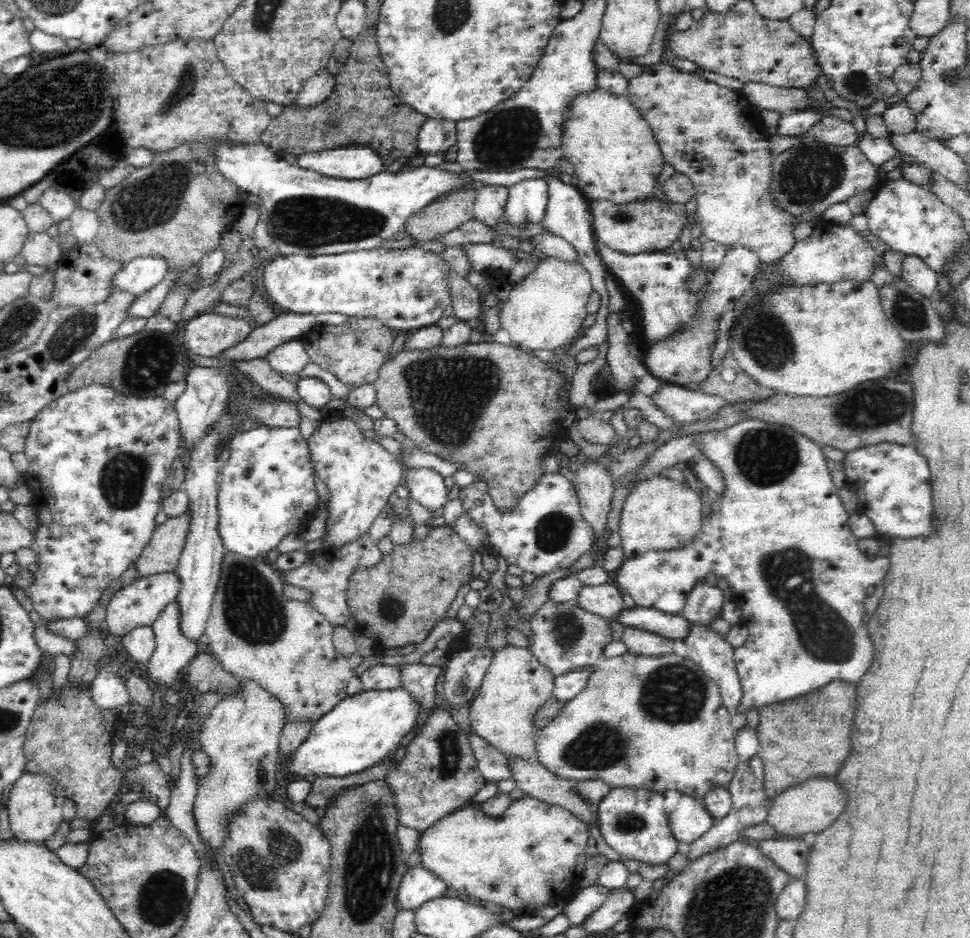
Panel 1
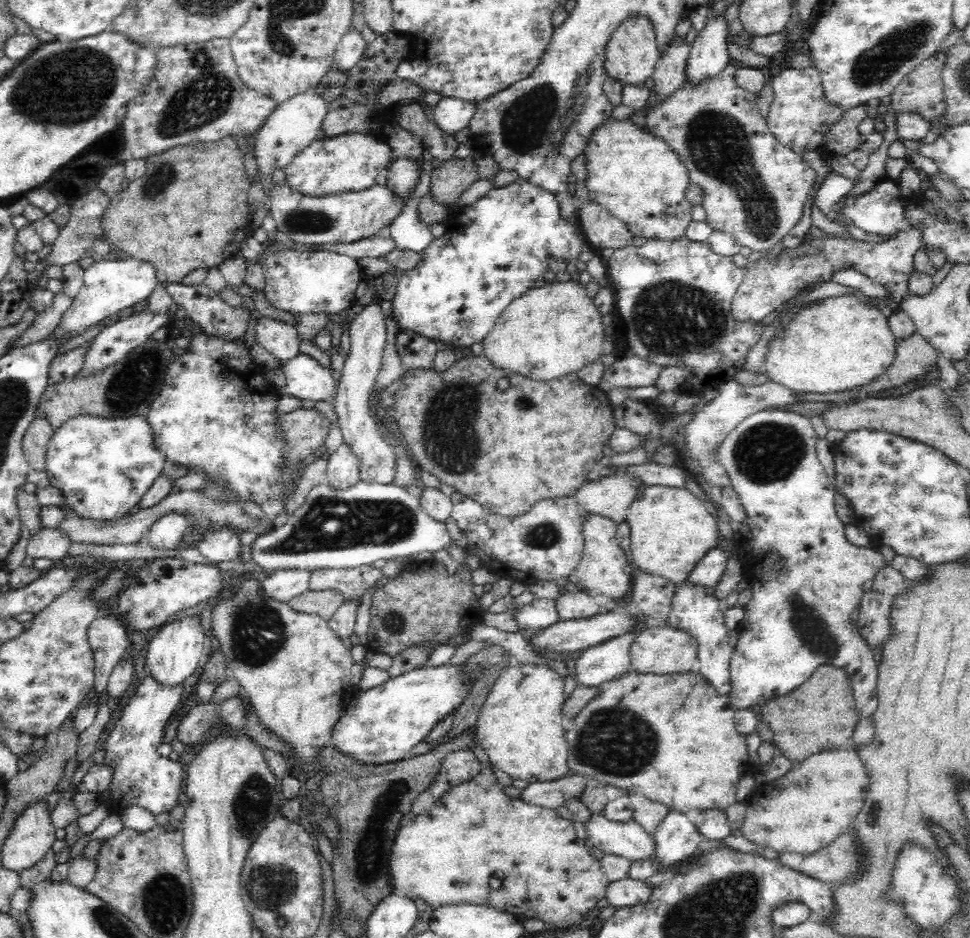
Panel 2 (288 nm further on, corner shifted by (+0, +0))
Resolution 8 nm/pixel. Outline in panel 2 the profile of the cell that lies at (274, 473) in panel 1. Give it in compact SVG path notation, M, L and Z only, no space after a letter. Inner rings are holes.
M232 526L210 528L210 532L206 532L204 538L196 546L208 562L218 564L218 562L228 562L228 560L238 560L238 554L242 550L238 534L240 530Z

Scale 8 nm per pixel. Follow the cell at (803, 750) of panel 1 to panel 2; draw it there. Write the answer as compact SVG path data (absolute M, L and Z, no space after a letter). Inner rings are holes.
M832 666L816 668L814 676L810 676L806 684L802 684L788 696L760 704L758 712L760 718L764 718L774 732L772 744L776 748L776 754L790 760L792 764L800 764L820 752L850 748L856 724L860 720L860 710L848 674Z

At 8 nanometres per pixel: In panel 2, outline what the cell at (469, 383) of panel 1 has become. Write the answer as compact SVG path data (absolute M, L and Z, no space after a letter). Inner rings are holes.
M486 354L474 356L474 358L464 358L464 360L456 360L448 370L438 372L434 368L416 368L416 370L406 370L404 376L394 384L394 392L392 392L394 404L390 408L390 416L394 420L394 424L398 426L398 432L402 434L404 444L408 446L408 452L412 454L414 462L420 466L420 470L434 474L442 484L452 486L456 492L466 494L468 498L474 498L478 504L482 504L490 514L498 514L498 516L506 516L506 518L516 518L526 514L538 500L544 498L570 498L572 492L580 490L586 482L588 482L588 472L598 468L598 460L604 458L604 444L608 444L610 434L618 428L618 422L614 418L614 406L608 400L608 394L600 388L594 388L586 382L582 382L578 378L578 374L566 374L562 378L554 378L554 380L534 380L534 378L526 378L514 370L504 370L498 368L490 362L490 358ZM500 378L508 378L510 388L508 390L498 390L498 380Z

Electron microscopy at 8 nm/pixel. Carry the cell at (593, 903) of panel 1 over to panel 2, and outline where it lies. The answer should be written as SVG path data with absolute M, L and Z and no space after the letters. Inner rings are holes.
M624 878L620 882L612 882L608 888L606 888L606 900L618 908L630 908L630 906L638 906L642 902L646 902L652 894L652 886L646 884L646 882L638 882L638 880L632 880L632 878Z

